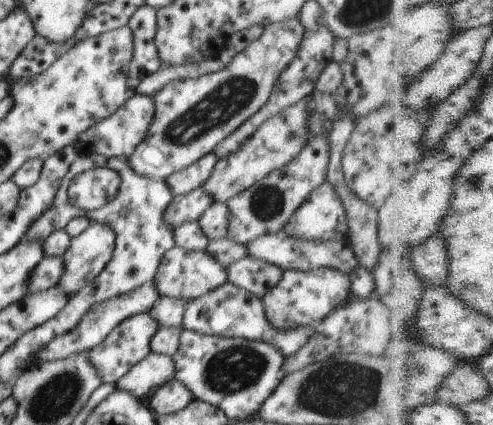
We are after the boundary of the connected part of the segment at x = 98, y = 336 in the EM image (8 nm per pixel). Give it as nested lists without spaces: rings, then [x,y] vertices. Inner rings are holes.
[[[154,284],[139,286],[132,292],[126,294],[120,294],[116,298],[106,300],[102,304],[96,304],[92,306],[80,320],[80,324],[76,324],[76,328],[72,328],[70,332],[66,332],[64,336],[58,336],[54,340],[50,341],[50,344],[46,344],[42,350],[40,350],[38,356],[34,356],[35,364],[41,361],[55,361],[64,360],[70,358],[70,356],[81,356],[88,354],[89,350],[96,348],[114,328],[116,328],[123,320],[140,313],[149,313],[152,306],[159,298],[158,290]]]

